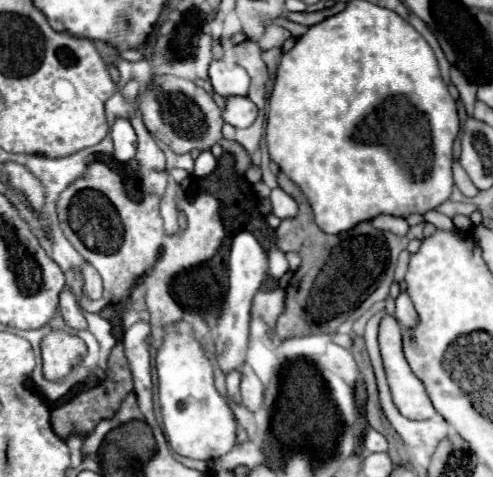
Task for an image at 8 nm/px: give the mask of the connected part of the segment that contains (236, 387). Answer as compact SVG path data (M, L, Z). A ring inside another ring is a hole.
M232 372L226 376L226 384L228 384L228 398L236 404L240 404L240 372Z

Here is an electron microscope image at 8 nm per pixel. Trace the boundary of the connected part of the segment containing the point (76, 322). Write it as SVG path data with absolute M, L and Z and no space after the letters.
M64 286L64 290L60 292L60 312L62 312L66 326L70 326L74 330L86 330L88 328L82 310L76 306L76 296L74 296L70 286Z

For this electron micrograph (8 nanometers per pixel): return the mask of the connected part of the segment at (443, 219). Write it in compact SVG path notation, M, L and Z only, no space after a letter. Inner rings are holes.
M431 210L424 214L424 221L433 224L436 228L442 228L442 230L456 230L452 220L437 210Z

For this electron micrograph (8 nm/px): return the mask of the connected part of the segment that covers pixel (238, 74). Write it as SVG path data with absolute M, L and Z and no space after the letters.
M214 60L210 64L208 76L210 76L210 82L212 82L214 92L220 94L222 98L226 98L228 94L246 96L246 92L248 92L250 76L238 64L226 64L224 60Z

